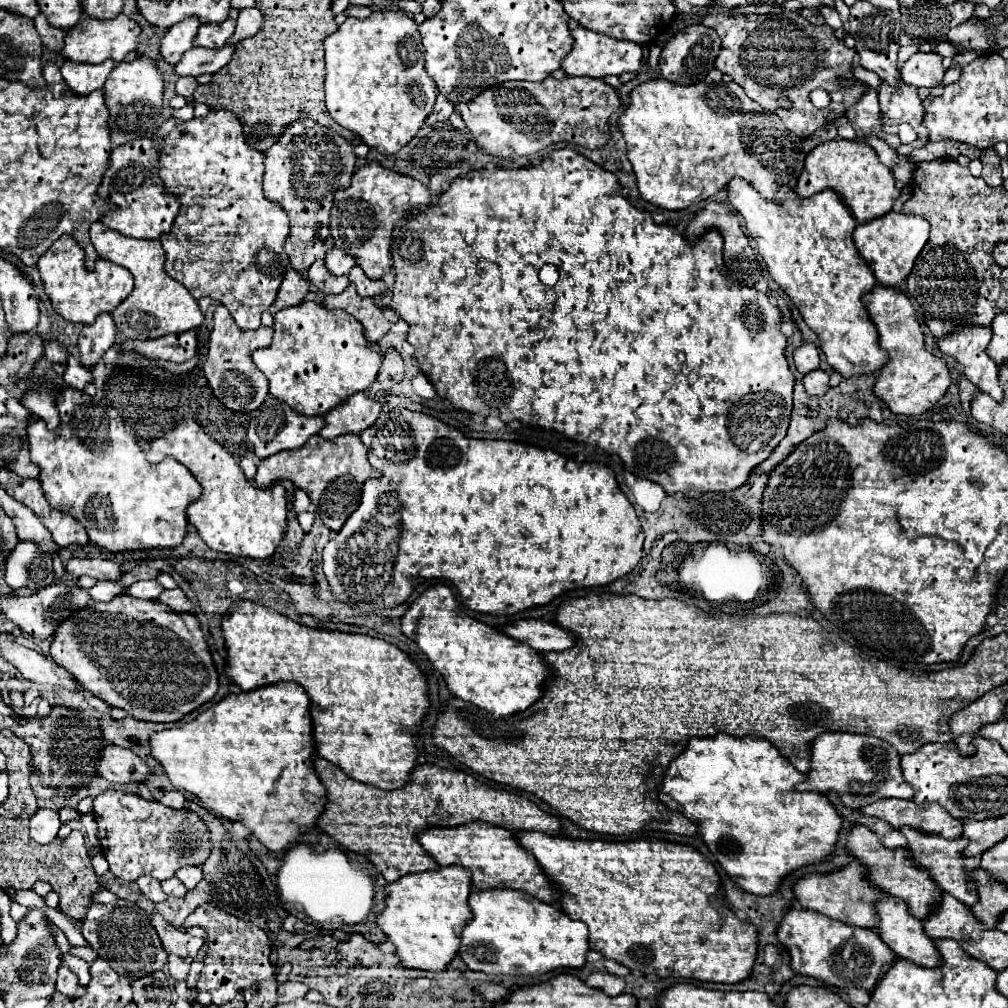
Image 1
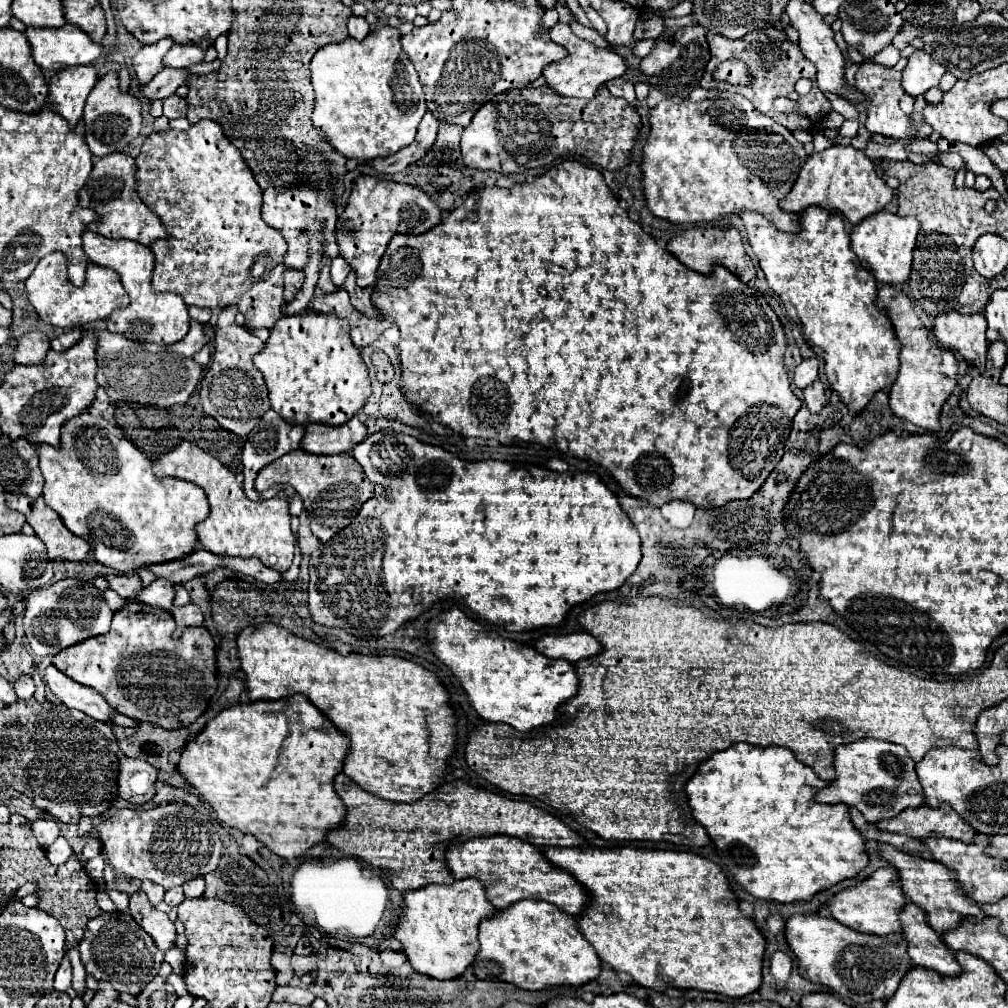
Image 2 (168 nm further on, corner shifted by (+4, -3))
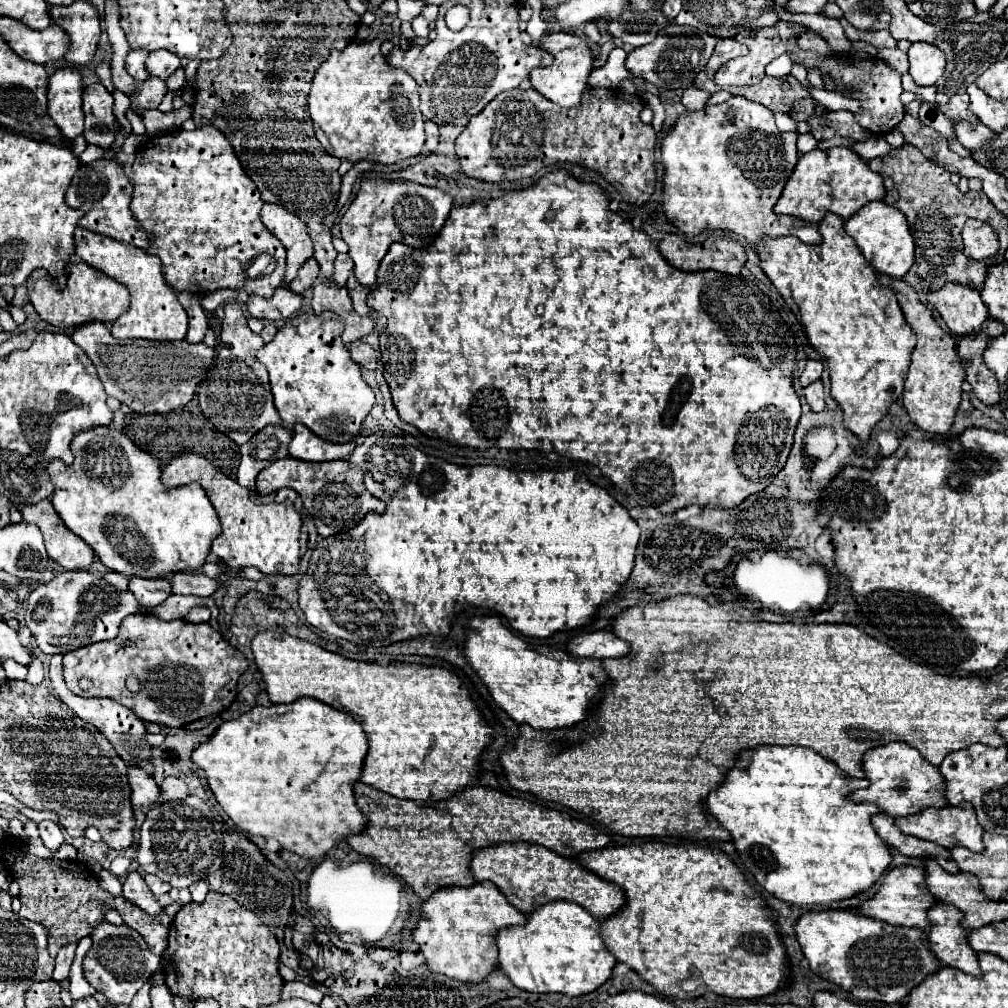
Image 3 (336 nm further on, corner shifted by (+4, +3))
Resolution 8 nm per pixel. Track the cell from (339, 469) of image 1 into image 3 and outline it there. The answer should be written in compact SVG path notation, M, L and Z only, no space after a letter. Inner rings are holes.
M285 457L271 467L263 469L257 475L257 493L259 495L271 495L277 493L283 487L291 487L297 491L297 495L303 501L303 507L313 517L317 533L321 537L331 537L341 531L353 529L367 513L383 513L385 503L375 499L363 483L363 471L351 469L347 461L335 461L335 463L299 463L297 459Z

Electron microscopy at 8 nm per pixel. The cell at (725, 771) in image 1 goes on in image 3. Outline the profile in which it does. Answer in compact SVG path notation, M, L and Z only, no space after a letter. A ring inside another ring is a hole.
M763 745L763 747L757 747L755 751L741 753L741 757L737 759L733 771L729 771L725 783L717 791L711 791L711 797L707 797L707 809L719 819L719 823L727 831L731 831L733 843L735 843L741 859L743 859L743 865L755 875L755 879L757 879L757 883L761 887L765 887L777 899L793 903L793 905L825 905L825 903L833 903L833 901L841 901L841 899L849 899L849 897L855 897L859 893L865 893L867 889L873 887L873 883L883 875L883 871L891 863L891 849L889 849L889 845L875 833L875 829L871 825L871 817L881 813L881 809L877 805L871 805L871 803L853 803L853 801L847 799L853 791L865 789L865 787L869 787L867 779L853 779L849 775L843 775L843 771L833 761L821 757L813 749Z

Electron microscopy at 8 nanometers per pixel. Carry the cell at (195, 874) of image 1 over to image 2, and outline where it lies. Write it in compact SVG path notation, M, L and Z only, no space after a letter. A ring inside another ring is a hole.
M197 877L197 879L191 879L191 881L185 881L185 883L183 883L183 891L185 891L185 897L187 897L187 899L201 897L203 891L205 891L203 877Z

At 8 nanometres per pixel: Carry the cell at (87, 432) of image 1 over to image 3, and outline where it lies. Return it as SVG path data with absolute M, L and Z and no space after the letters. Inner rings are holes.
M95 427L95 431L83 431L71 441L75 463L69 467L53 459L47 465L51 481L55 485L53 507L63 523L97 553L99 561L111 571L127 577L141 579L165 579L173 573L199 569L211 551L213 539L221 533L221 523L211 507L207 493L199 483L167 491L161 483L161 465L155 457L141 451L123 433L111 427Z

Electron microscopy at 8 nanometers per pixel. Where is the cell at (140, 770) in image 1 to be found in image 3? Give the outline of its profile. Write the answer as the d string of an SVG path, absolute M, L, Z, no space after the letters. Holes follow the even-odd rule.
M129 767L129 783L131 783L131 801L133 805L153 807L161 795L153 777L149 777L141 767Z

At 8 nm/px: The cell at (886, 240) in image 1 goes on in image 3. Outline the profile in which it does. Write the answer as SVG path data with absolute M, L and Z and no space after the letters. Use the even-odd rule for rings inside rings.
M883 201L867 203L859 213L855 213L851 219L845 221L845 231L855 239L857 247L877 273L903 277L915 263L915 243L907 227L907 219L903 217L901 211Z

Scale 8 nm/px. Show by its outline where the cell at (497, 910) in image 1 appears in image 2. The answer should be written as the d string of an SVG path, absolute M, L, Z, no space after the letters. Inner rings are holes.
M523 899L479 923L479 953L473 961L477 979L507 981L521 989L545 989L547 985L583 985L599 975L601 961L589 941L579 933L575 917L551 903Z

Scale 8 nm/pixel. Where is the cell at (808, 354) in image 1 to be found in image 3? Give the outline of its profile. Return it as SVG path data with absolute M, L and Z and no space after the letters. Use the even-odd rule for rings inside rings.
M809 359L809 361L807 361L805 371L803 371L801 379L799 379L799 381L801 381L801 385L803 385L803 387L807 387L807 385L811 385L813 381L821 379L821 371L823 371L821 361L813 361L813 359Z

